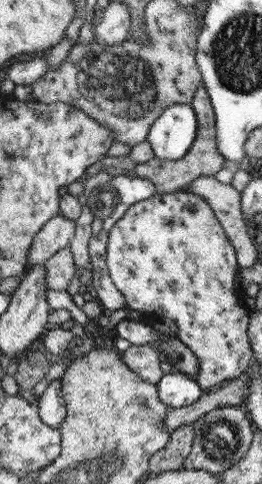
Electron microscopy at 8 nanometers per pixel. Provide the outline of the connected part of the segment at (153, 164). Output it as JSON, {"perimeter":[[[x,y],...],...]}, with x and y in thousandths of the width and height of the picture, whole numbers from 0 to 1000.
{"perimeter":[[[767,176],[737,200],[737,213],[729,213],[737,229],[744,229],[744,242],[752,242],[752,283],[729,300],[729,308],[706,316],[706,324],[676,329],[676,333],[622,333],[584,324],[538,341],[523,341],[508,353],[523,362],[523,370],[553,370],[561,378],[584,382],[592,399],[584,403],[653,403],[668,395],[698,395],[706,386],[729,386],[752,370],[782,370],[782,366],[821,366],[821,357],[851,345],[859,333],[859,320],[844,316],[836,304],[821,304],[821,279],[828,271],[813,271],[813,217],[805,217],[805,205],[782,188],[782,180]]]}

